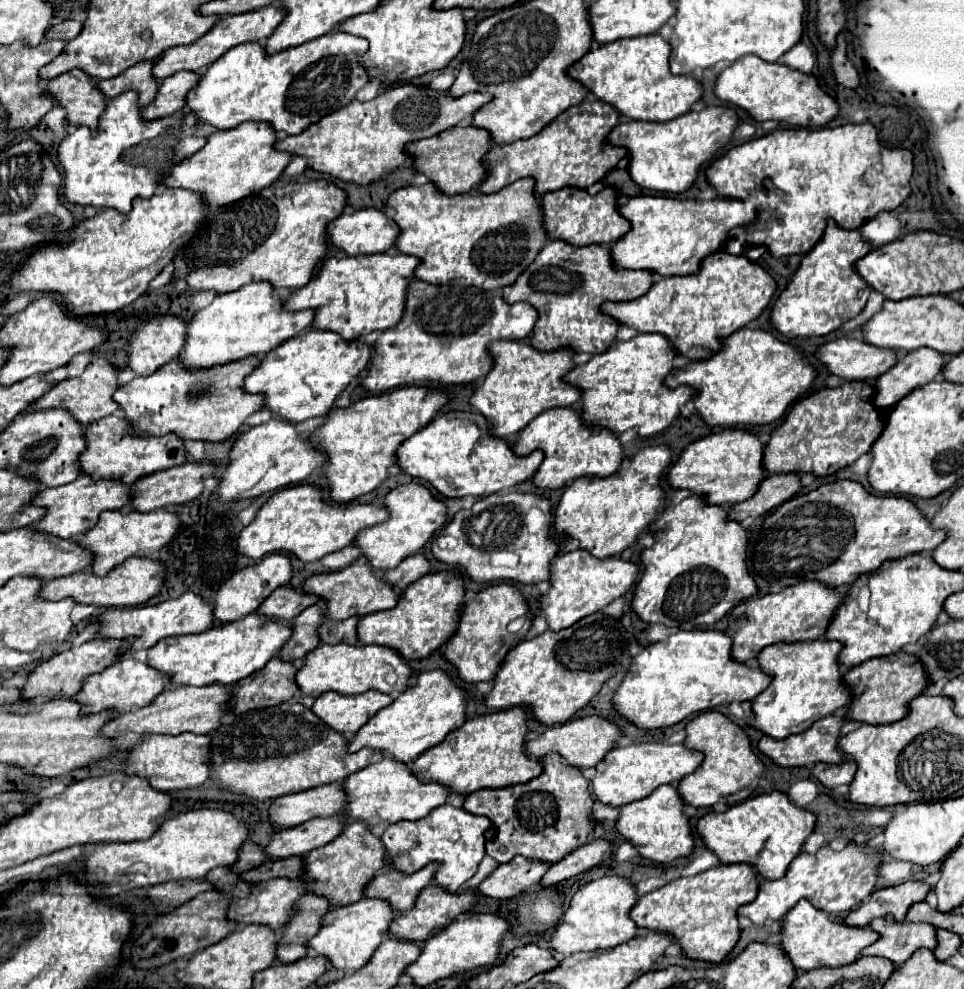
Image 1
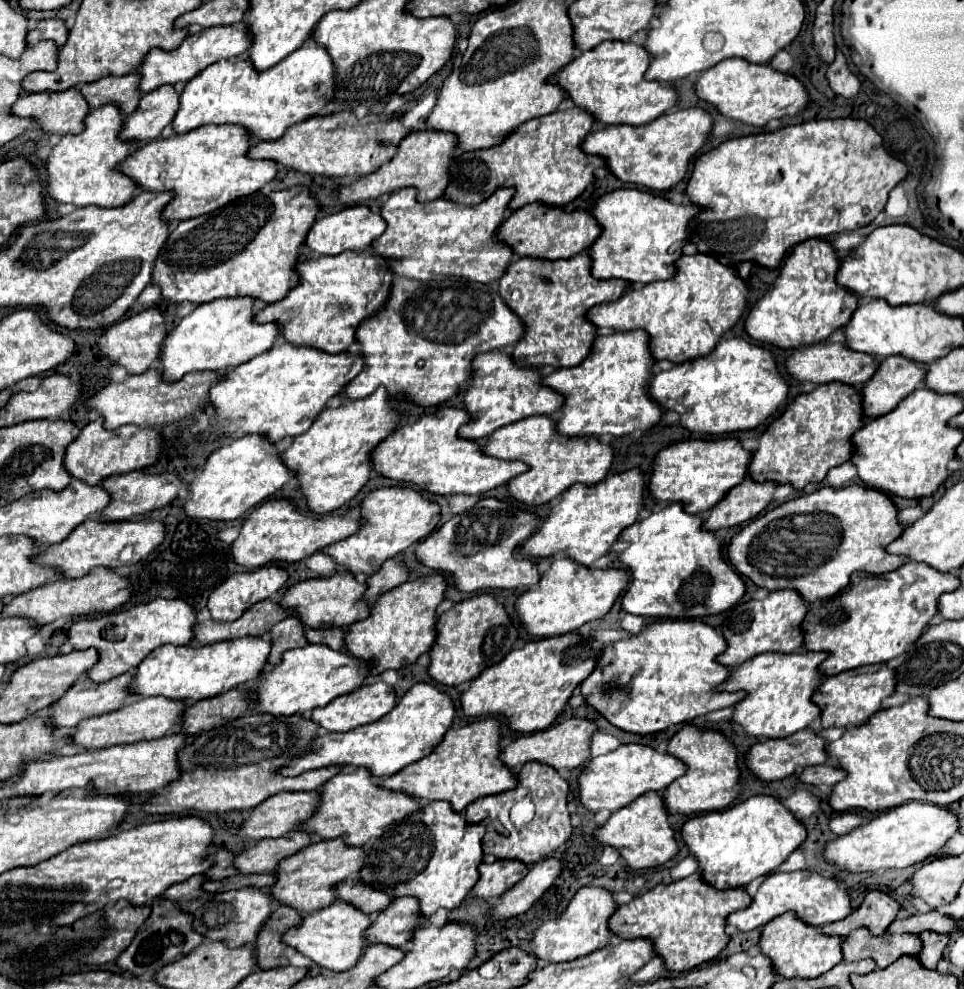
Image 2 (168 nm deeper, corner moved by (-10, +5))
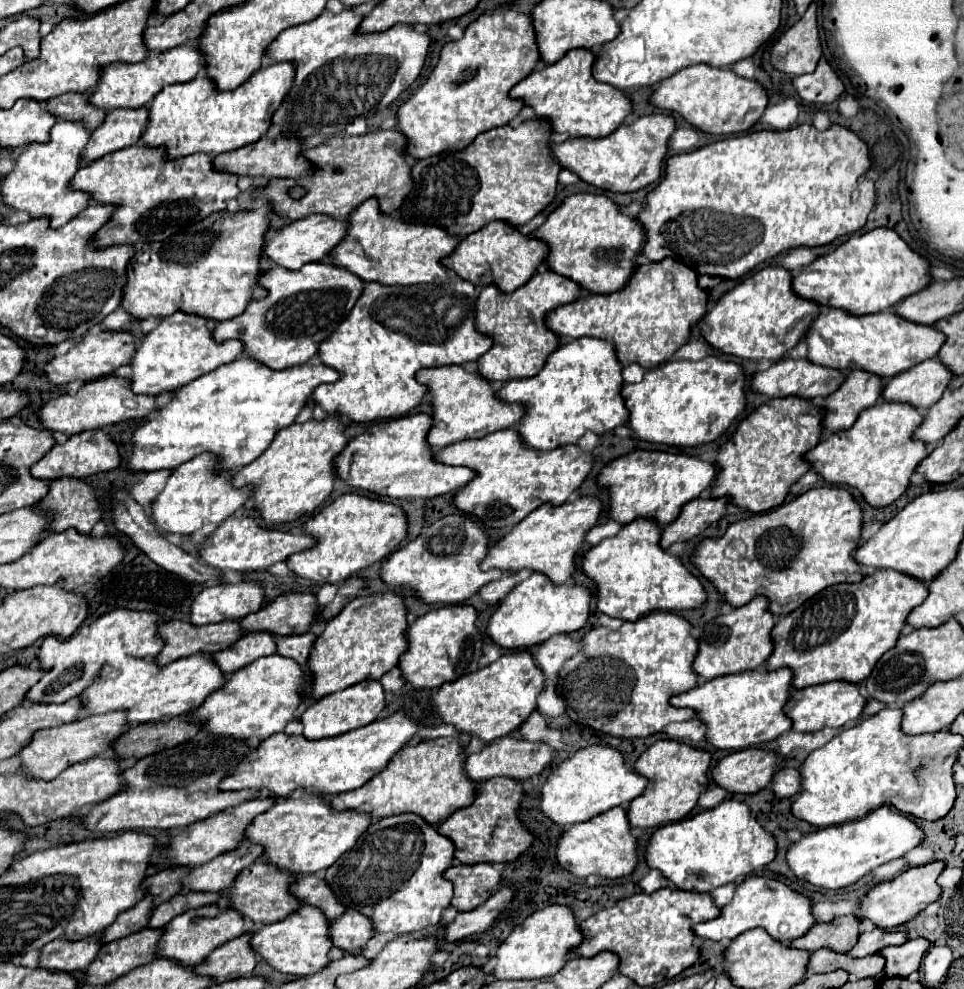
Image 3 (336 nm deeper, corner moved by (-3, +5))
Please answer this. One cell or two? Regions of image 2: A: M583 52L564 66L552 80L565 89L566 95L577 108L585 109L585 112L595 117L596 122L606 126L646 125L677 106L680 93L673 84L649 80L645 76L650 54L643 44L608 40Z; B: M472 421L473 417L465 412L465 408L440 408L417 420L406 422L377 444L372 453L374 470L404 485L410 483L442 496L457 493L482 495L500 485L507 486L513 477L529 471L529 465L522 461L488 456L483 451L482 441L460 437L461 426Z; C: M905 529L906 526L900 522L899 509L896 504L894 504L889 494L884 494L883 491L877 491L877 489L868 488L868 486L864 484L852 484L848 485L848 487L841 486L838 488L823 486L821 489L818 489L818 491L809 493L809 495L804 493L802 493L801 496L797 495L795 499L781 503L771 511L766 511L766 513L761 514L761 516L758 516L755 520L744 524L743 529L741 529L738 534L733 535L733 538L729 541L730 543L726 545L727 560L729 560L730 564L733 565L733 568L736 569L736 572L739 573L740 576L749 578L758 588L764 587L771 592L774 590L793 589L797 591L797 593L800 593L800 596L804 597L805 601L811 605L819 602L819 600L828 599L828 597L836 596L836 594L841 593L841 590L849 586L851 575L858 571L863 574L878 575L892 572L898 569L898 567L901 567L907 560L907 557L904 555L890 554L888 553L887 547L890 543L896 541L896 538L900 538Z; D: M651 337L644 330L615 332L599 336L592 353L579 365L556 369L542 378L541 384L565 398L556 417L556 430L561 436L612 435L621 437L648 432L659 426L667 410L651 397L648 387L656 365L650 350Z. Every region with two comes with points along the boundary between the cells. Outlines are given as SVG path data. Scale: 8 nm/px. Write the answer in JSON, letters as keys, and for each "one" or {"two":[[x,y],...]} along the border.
{"A":"one","B":"one","C":"one","D":"one"}

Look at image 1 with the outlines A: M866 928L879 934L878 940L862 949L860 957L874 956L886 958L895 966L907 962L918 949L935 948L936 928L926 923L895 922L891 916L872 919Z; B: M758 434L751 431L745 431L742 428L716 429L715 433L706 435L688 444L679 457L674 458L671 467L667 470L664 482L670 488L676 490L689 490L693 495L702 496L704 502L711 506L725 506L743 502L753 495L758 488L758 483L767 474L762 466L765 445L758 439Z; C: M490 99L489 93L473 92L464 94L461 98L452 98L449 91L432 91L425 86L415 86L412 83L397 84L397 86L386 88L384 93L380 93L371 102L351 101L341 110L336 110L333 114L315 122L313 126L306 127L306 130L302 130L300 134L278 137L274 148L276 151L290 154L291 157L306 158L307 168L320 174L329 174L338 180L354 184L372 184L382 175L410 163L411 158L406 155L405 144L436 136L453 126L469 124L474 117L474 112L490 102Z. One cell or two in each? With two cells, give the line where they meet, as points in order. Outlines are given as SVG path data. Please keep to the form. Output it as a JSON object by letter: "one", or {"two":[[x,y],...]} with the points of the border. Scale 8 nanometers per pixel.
{"A":"one","B":"one","C":"one"}

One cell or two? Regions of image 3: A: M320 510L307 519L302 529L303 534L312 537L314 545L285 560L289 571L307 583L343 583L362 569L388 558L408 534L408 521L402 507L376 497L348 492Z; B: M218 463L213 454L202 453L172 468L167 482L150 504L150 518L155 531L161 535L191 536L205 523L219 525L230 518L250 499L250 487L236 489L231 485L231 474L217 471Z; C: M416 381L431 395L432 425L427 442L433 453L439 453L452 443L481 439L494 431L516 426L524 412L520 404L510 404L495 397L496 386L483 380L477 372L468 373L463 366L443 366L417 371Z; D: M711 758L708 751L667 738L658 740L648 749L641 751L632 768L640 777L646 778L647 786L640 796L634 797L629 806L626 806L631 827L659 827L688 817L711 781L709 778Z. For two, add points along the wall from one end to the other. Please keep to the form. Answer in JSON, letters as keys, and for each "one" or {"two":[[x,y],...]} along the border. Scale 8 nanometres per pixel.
{"A":"one","B":"one","C":"one","D":"one"}

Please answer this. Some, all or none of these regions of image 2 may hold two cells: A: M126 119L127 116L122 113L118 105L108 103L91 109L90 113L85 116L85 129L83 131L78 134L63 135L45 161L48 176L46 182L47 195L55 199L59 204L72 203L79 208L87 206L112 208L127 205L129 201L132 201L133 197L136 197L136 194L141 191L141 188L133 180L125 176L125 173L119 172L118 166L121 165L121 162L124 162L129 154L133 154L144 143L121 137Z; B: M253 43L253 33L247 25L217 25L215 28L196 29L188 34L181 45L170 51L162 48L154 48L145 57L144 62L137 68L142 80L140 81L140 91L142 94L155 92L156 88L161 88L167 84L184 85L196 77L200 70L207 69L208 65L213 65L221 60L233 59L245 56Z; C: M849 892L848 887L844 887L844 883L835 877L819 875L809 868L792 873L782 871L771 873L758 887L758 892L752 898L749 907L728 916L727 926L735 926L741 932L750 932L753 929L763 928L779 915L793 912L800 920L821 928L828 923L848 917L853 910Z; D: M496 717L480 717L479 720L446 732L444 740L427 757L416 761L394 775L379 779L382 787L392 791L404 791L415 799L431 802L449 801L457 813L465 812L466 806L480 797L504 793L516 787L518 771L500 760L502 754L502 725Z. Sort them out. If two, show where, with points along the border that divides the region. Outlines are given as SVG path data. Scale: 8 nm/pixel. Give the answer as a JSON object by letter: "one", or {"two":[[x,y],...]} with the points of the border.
{"A":"one","B":"one","C":"one","D":"one"}

